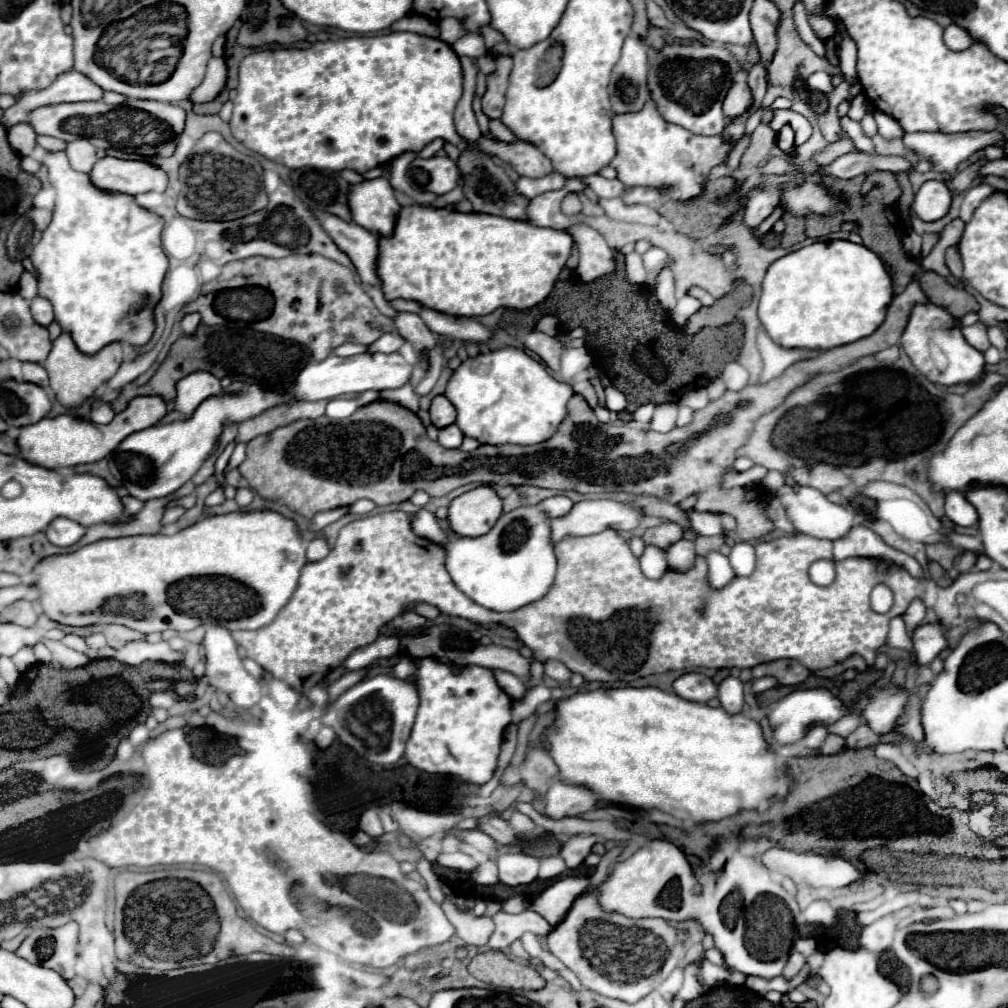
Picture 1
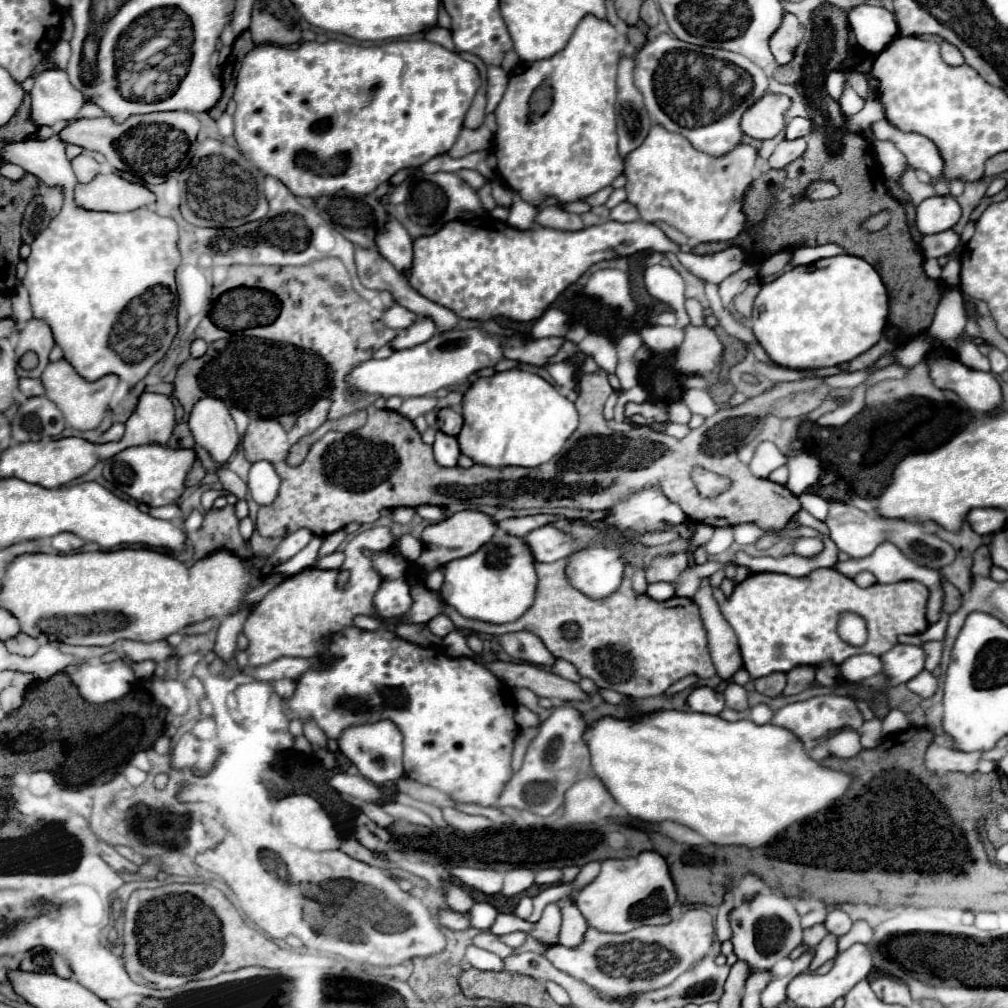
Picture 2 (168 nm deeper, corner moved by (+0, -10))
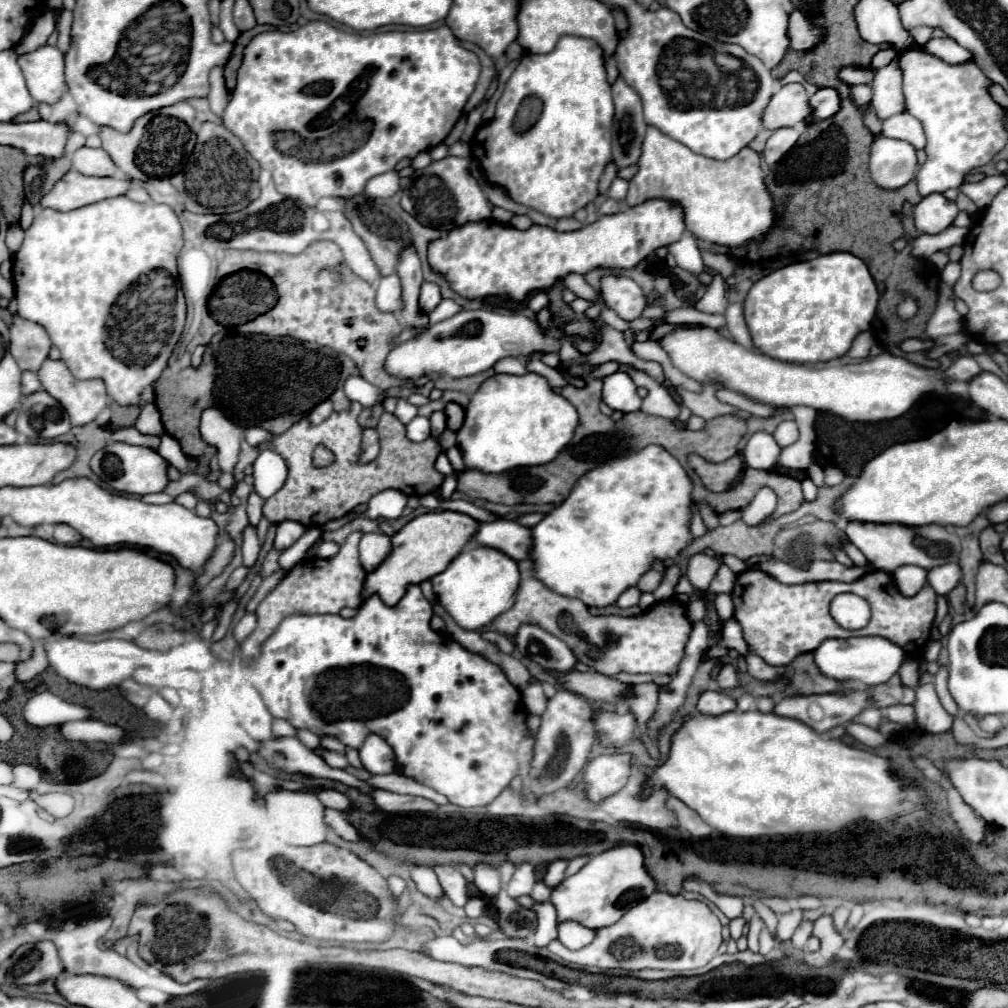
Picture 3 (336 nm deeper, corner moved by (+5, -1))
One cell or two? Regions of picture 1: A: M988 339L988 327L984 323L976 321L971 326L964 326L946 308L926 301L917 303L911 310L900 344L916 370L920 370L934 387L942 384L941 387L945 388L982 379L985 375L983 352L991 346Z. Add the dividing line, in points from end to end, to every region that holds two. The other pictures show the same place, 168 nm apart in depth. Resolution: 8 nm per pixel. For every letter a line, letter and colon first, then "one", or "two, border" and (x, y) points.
A: two, border (962, 325), (960, 333), (964, 339), (982, 352)

